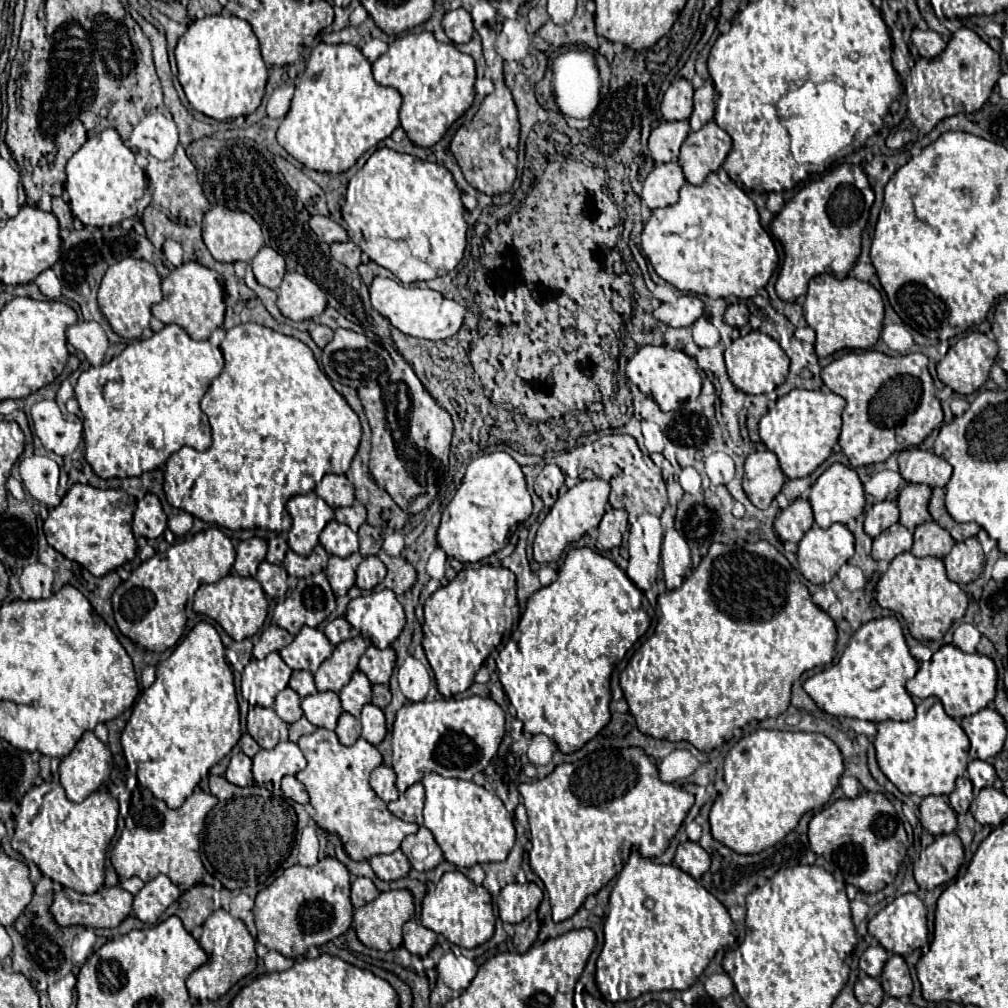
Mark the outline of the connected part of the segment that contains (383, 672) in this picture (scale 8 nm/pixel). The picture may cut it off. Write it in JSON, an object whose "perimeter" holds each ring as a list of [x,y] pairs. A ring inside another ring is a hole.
{"perimeter":[[[369,646],[367,652],[359,660],[359,670],[369,678],[371,684],[387,684],[395,666],[395,652],[393,648],[377,650]]]}

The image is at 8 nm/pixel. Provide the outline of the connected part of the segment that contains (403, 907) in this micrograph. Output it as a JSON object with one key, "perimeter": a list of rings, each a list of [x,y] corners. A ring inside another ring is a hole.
{"perimeter":[[[389,890],[381,892],[375,900],[363,904],[353,914],[353,928],[361,944],[373,950],[395,950],[403,944],[401,926],[413,916],[413,896],[409,890]]]}

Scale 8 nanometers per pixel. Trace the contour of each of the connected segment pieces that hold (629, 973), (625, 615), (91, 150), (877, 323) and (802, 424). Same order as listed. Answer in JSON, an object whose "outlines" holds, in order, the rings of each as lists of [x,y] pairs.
{"outlines":[[[[633,852],[617,876],[609,912],[605,916],[605,944],[597,958],[595,982],[607,1002],[635,1000],[645,992],[687,990],[699,980],[717,950],[736,943],[733,920],[727,908],[699,882],[673,864],[655,864]]],[[[575,548],[559,570],[559,578],[537,590],[529,600],[511,640],[496,659],[497,674],[509,702],[523,722],[523,732],[529,736],[549,736],[563,754],[571,754],[595,738],[607,726],[611,690],[609,680],[613,666],[625,658],[627,651],[650,626],[649,616],[641,604],[644,593],[629,580],[629,576],[609,558],[591,548]]],[[[113,128],[89,138],[67,162],[65,190],[69,192],[69,206],[73,216],[79,218],[85,226],[113,226],[125,218],[135,216],[137,204],[145,194],[145,186],[147,178],[143,168],[137,166],[135,154],[125,146]]],[[[819,274],[811,278],[809,292],[803,302],[803,314],[807,324],[815,330],[815,352],[819,358],[831,356],[837,350],[867,350],[871,348],[883,328],[883,300],[881,294],[869,284],[861,282],[855,276],[843,280],[833,278],[831,274]]],[[[791,390],[781,396],[775,408],[761,418],[759,436],[763,444],[779,458],[779,466],[787,478],[809,476],[833,452],[841,432],[843,408],[845,400],[829,390]]]]}

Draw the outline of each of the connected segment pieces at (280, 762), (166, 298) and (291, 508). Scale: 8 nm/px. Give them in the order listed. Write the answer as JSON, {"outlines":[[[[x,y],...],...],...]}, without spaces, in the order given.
{"outlines":[[[[279,742],[273,750],[259,750],[253,758],[253,778],[257,784],[279,784],[283,776],[297,774],[307,766],[307,760],[297,744]]],[[[185,262],[175,268],[161,282],[163,300],[151,308],[151,314],[163,324],[181,326],[193,340],[207,340],[215,328],[221,326],[225,314],[223,302],[223,286],[219,282],[219,274],[201,266],[199,262]]],[[[315,492],[293,496],[285,508],[293,520],[287,538],[289,548],[301,556],[309,556],[317,546],[321,530],[333,520],[333,508],[323,498],[317,498]]]]}

